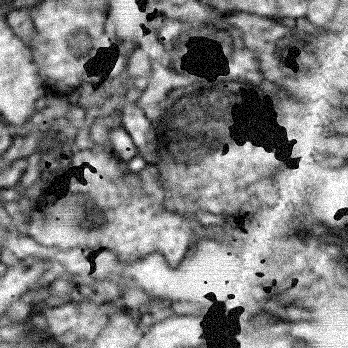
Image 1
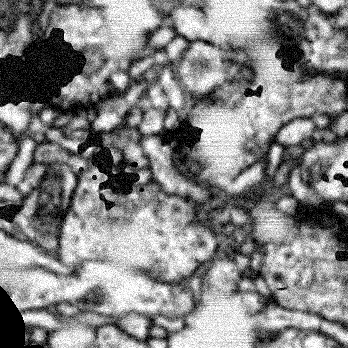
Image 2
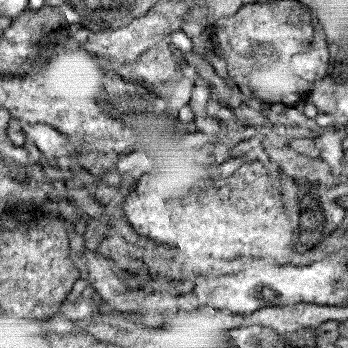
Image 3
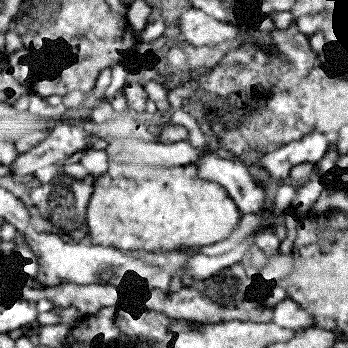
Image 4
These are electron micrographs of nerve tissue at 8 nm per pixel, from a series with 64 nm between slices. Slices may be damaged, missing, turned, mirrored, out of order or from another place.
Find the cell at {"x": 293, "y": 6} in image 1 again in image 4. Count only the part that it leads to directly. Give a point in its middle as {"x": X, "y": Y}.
{"x": 312, "y": 2}

